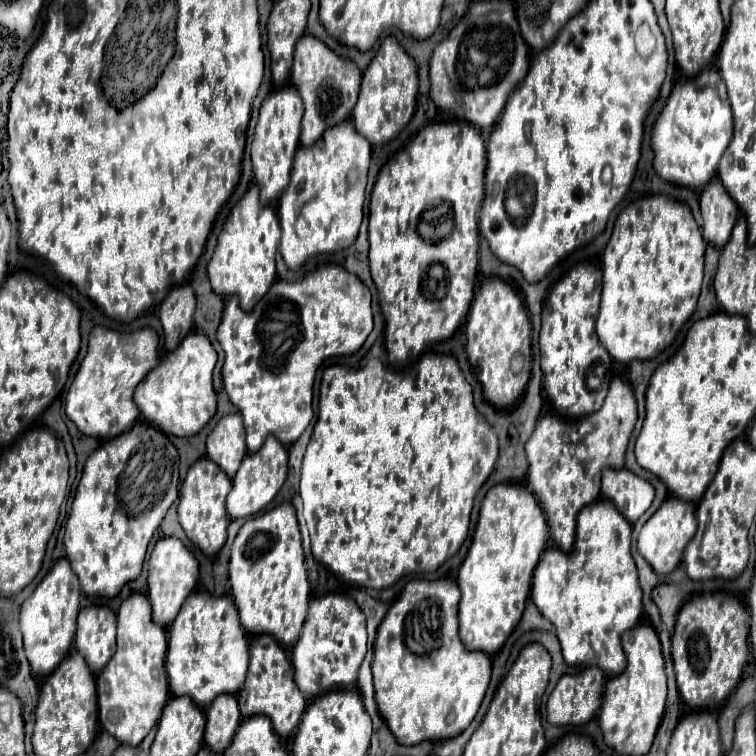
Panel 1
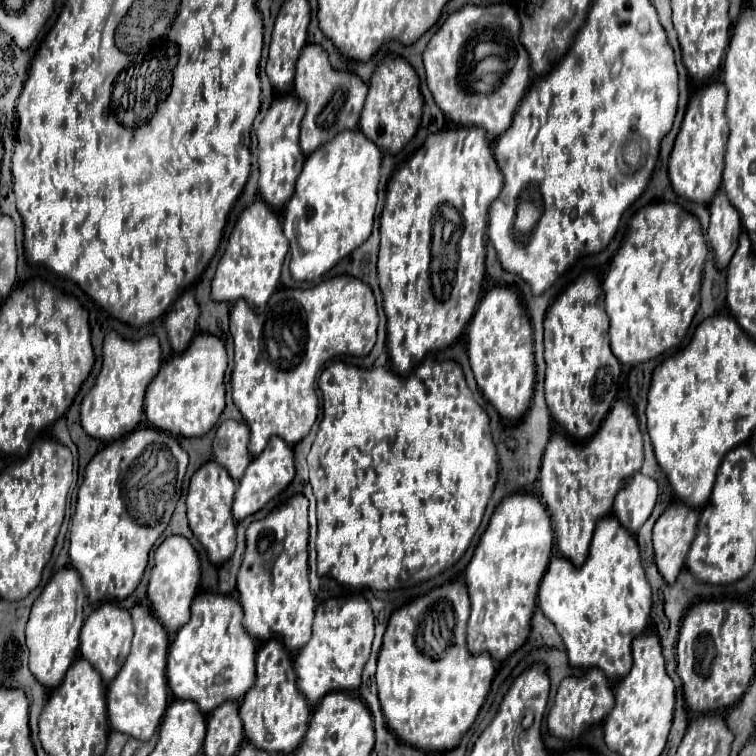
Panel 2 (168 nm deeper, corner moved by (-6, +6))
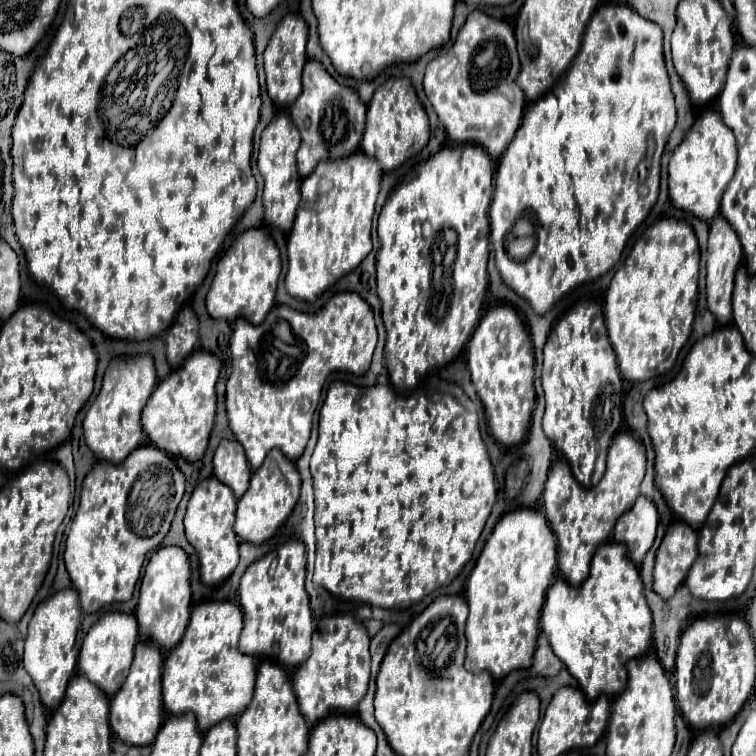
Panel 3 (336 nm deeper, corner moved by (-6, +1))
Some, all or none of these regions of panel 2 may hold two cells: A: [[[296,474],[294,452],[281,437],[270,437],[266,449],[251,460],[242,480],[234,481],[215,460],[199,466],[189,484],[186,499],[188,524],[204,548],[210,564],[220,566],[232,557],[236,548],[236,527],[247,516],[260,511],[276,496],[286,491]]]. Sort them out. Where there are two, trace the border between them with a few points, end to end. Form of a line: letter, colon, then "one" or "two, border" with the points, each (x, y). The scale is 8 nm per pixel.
A: two, border (237, 483), (231, 503), (231, 513), (238, 521)

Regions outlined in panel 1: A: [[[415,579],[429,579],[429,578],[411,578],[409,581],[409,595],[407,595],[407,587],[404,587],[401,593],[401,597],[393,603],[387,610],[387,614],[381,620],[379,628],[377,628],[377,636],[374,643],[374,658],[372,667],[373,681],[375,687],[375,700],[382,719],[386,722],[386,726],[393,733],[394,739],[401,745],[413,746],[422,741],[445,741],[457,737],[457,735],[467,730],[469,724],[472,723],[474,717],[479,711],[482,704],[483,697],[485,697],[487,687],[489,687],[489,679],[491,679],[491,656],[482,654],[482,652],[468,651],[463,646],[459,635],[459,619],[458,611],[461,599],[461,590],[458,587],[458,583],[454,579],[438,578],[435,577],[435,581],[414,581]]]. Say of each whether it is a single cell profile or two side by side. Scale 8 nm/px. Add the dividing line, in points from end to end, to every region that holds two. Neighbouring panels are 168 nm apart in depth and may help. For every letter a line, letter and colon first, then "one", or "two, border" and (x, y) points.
A: one

